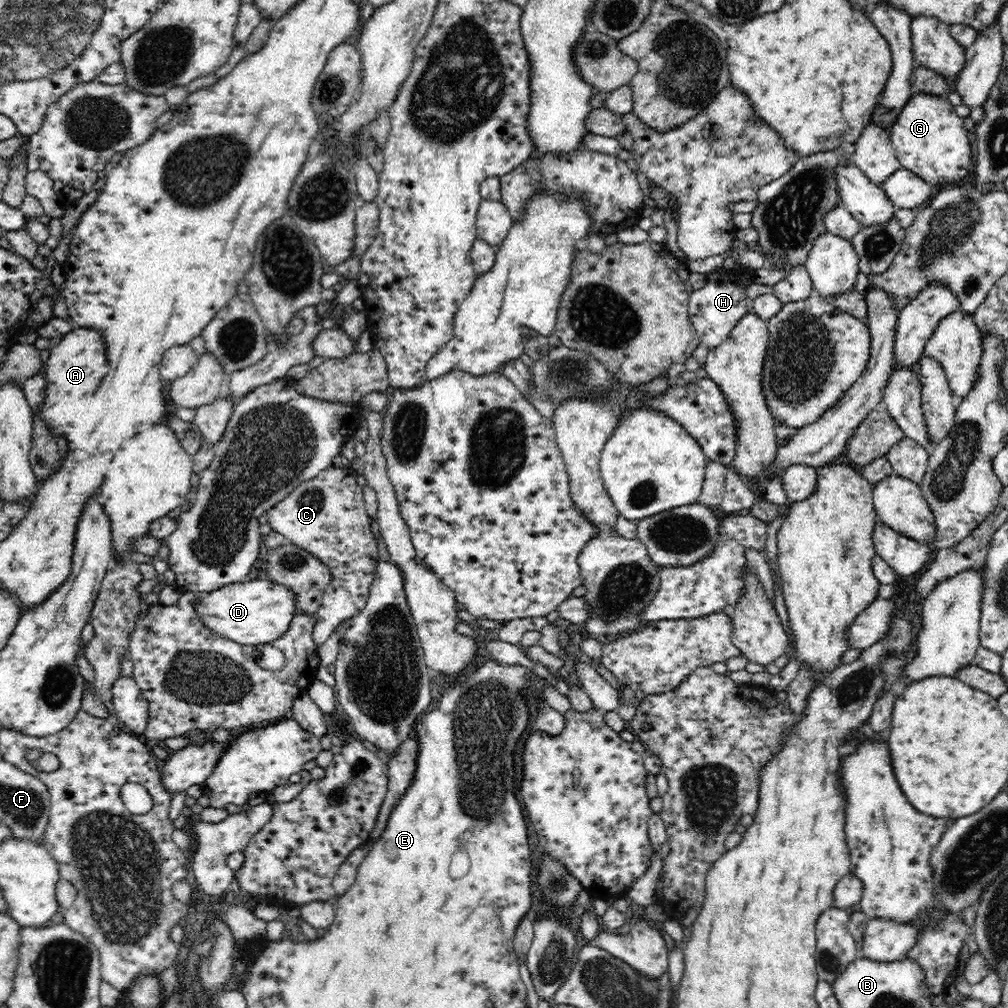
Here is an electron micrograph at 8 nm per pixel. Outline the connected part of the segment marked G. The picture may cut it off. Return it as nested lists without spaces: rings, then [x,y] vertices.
[[[914,93],[900,110],[890,132],[891,145],[901,166],[920,175],[926,182],[950,184],[962,180],[972,165],[972,146],[968,130],[947,95]]]

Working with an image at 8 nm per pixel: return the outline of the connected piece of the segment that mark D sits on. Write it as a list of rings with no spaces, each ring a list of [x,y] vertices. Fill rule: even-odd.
[[[267,578],[234,583],[210,592],[198,593],[198,600],[192,605],[200,623],[212,633],[248,646],[271,643],[280,638],[288,630],[292,616],[297,612],[294,593],[288,587]]]

